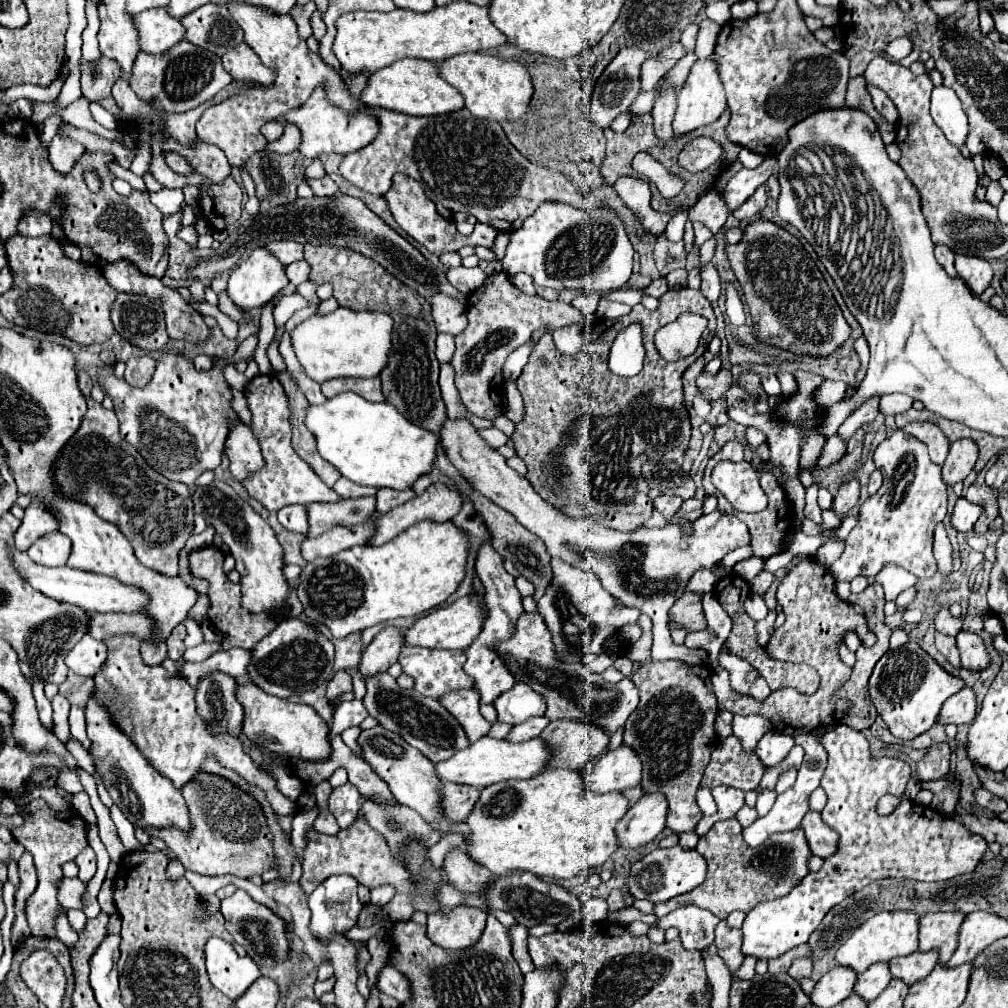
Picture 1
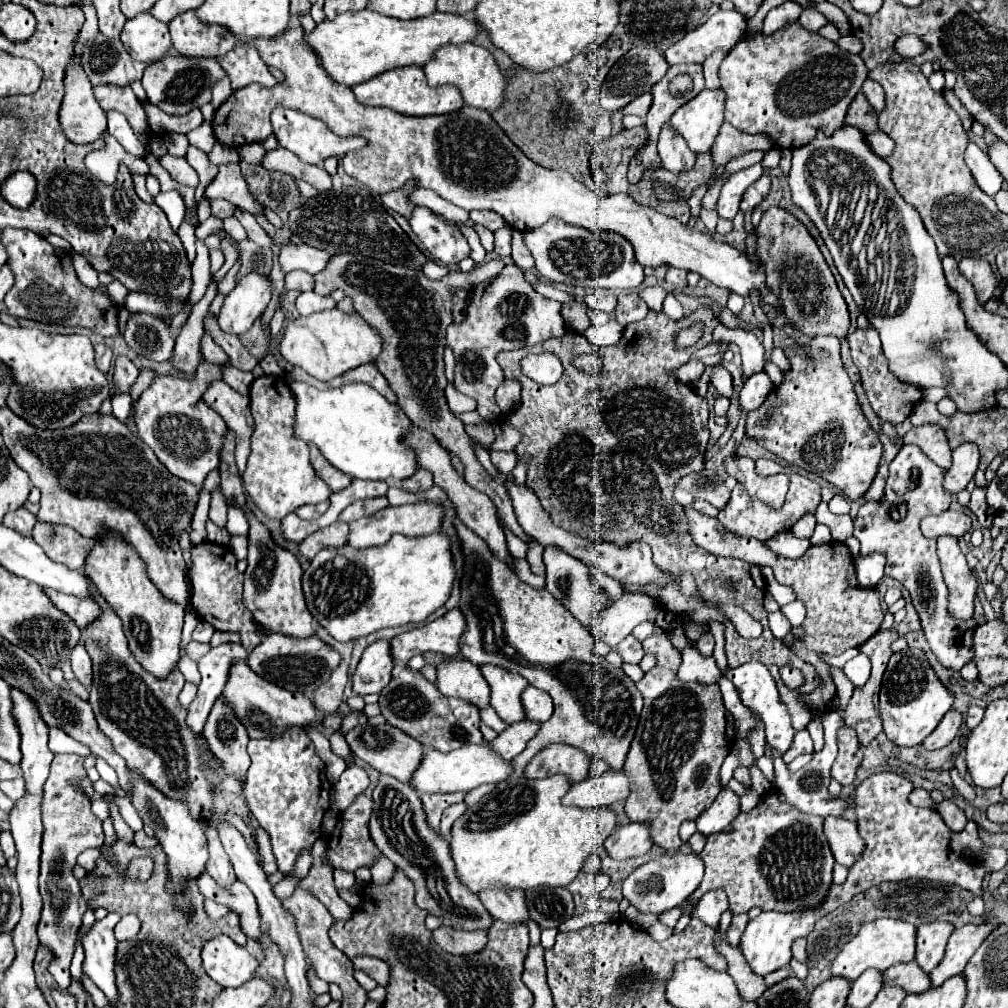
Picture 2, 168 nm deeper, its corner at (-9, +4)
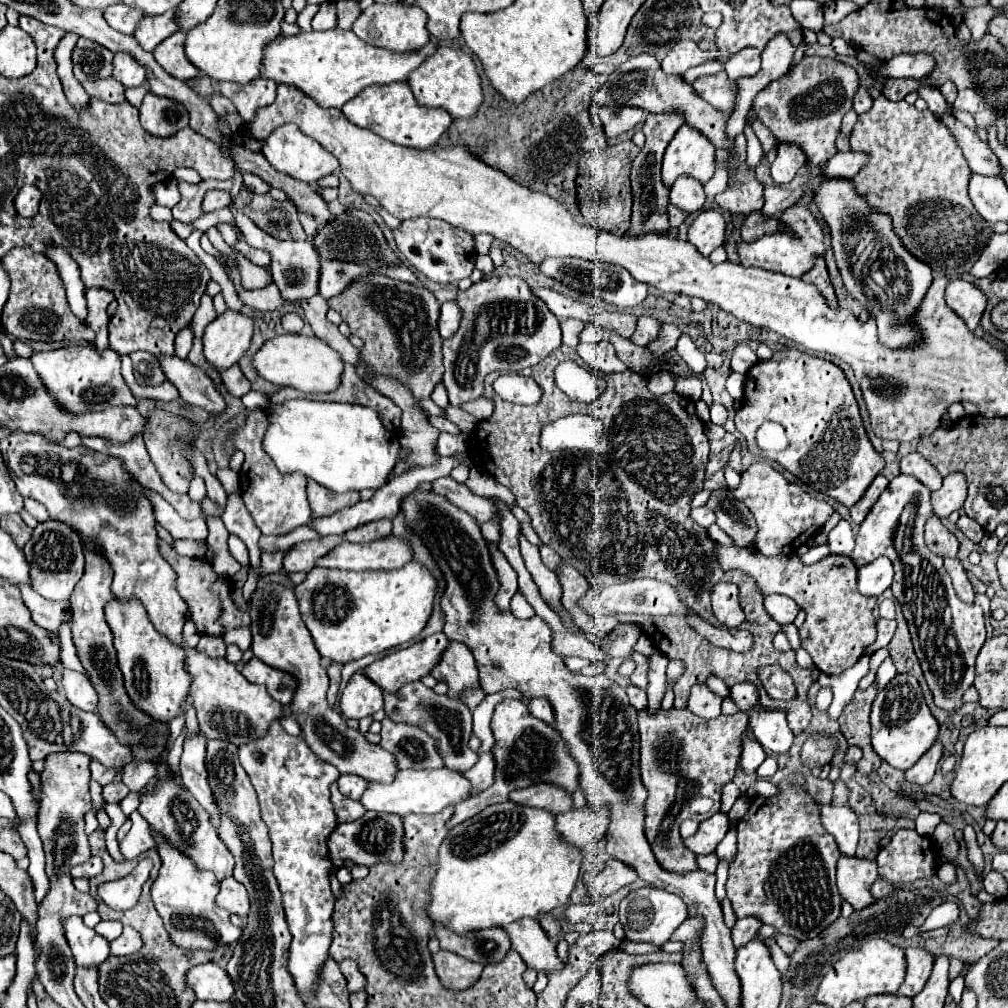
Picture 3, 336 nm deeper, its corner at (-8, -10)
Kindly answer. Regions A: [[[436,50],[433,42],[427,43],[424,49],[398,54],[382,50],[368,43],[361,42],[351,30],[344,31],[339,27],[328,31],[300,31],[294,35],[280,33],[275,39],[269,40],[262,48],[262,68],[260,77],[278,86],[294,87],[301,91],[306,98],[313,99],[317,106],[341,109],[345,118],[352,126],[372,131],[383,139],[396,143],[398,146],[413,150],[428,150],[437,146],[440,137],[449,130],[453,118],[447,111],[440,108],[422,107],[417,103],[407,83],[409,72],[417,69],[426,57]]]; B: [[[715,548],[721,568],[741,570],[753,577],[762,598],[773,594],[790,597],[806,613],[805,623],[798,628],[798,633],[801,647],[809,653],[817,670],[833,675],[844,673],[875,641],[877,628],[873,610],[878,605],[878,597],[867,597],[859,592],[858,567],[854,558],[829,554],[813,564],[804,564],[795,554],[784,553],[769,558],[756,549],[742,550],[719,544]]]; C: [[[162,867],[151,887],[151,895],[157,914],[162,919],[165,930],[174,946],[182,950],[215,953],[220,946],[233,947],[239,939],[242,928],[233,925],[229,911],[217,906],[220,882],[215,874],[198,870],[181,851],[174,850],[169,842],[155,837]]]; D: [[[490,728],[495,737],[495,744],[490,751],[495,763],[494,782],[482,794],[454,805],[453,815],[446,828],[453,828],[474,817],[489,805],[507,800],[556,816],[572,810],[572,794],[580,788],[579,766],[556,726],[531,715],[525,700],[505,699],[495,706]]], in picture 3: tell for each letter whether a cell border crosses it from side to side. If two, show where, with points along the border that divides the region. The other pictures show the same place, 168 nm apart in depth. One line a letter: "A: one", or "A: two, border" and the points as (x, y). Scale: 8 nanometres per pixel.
A: two, border (406, 82), (396, 81), (366, 86), (355, 94), (341, 109)
B: one
C: one
D: two, border (571, 794), (552, 783), (541, 782), (513, 790), (508, 795), (509, 799)

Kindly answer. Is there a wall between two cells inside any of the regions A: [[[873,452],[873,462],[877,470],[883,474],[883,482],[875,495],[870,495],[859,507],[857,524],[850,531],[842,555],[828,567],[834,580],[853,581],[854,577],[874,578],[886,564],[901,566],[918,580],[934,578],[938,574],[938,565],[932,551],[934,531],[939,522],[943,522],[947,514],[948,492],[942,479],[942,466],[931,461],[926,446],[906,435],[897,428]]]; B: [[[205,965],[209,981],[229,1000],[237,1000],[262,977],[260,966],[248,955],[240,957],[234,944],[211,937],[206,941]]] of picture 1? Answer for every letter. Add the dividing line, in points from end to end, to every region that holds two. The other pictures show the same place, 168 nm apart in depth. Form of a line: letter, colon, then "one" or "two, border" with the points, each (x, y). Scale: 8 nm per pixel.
A: one
B: one

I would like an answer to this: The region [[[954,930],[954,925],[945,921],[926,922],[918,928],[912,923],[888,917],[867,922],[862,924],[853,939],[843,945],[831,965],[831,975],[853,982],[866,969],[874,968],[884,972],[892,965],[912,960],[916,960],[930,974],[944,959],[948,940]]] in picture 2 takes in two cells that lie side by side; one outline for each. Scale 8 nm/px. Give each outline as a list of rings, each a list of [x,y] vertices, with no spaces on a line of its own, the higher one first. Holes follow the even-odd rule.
[[[881,917],[872,922],[862,924],[857,935],[843,945],[842,950],[831,965],[831,975],[842,977],[853,982],[866,969],[889,969],[898,963],[915,960],[917,927],[901,919]]]
[[[945,921],[926,922],[917,928],[915,960],[927,973],[930,974],[944,959],[954,930],[954,925]]]

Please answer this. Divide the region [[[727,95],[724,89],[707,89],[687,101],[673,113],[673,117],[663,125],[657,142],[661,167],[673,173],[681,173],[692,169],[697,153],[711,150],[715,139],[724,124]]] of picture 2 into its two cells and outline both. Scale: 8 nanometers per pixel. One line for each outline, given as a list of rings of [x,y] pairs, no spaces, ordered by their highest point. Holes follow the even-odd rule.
[[[707,89],[679,107],[669,120],[694,154],[711,150],[724,124],[727,95],[724,89]]]
[[[669,122],[660,130],[657,150],[661,167],[675,174],[688,171],[695,165],[696,154],[688,148],[685,139],[672,128]]]

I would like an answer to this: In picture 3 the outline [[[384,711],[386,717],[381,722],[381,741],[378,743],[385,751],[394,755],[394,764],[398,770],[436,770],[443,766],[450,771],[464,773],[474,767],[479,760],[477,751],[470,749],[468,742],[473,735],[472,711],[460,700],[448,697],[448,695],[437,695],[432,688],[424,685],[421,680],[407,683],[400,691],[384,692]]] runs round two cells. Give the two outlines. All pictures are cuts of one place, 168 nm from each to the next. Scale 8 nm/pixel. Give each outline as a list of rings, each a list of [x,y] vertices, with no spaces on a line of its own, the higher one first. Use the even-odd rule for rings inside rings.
[[[421,680],[407,683],[401,687],[400,691],[384,692],[383,697],[386,716],[395,722],[416,725],[433,737],[437,752],[443,758],[444,766],[450,771],[463,774],[477,764],[479,754],[468,746],[470,737],[473,735],[472,711],[460,700],[448,697],[446,694],[437,695]]]
[[[387,716],[380,722],[381,741],[378,745],[394,755],[398,770],[436,770],[444,766],[433,737],[423,729],[392,721]]]

